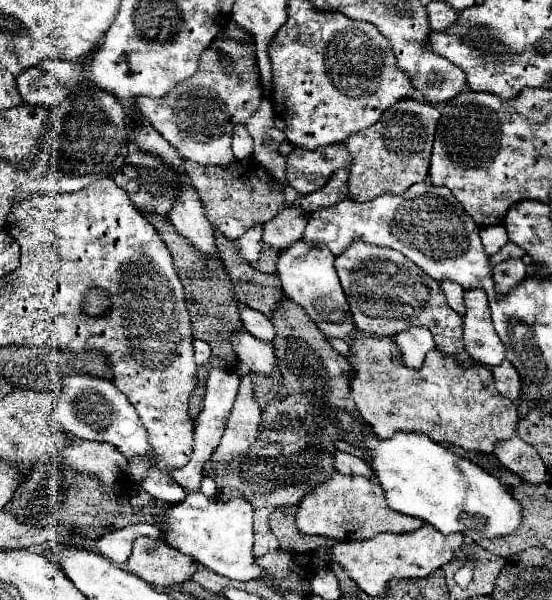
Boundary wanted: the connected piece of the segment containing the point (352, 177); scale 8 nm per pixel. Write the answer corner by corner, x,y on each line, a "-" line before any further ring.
400,99
394,105
396,107
390,107
390,111
382,113
378,123
370,125
368,129
362,129
358,133
352,133
344,141
348,153
352,155
352,165
350,165
350,171
348,171
348,191
350,191
352,199
370,201
370,199
374,199
382,193
402,195
410,185
428,179
430,151
432,151
432,141
434,141
436,123
440,119
440,111
434,105
422,103
422,101
416,101
416,99

